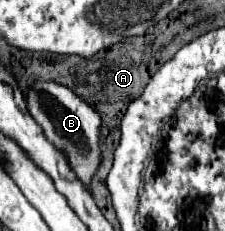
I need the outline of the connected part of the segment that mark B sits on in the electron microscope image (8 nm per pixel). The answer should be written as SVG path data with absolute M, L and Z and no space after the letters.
M35 81L27 93L27 107L33 119L41 125L47 139L67 155L73 171L77 177L89 185L91 177L95 175L101 163L101 149L99 149L99 127L101 117L99 113L89 107L81 97L77 97L71 89L57 85L53 81Z

